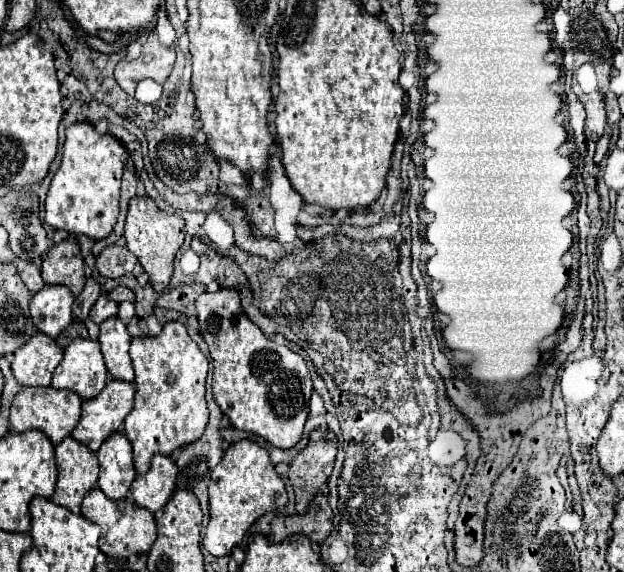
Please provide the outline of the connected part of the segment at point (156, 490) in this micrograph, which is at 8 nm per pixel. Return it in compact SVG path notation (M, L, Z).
M154 455L150 471L138 475L130 487L134 503L146 507L148 511L160 511L174 493L178 467L168 455Z

